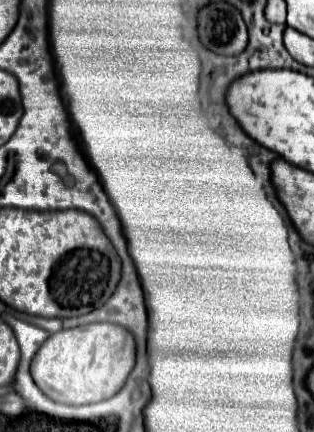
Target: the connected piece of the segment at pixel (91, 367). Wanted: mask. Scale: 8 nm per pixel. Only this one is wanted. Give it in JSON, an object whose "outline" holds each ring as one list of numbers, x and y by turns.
{"outline":[[109,322,83,324,51,334,31,362,37,386,55,402,93,404,115,396,135,366,135,338,127,328]]}

